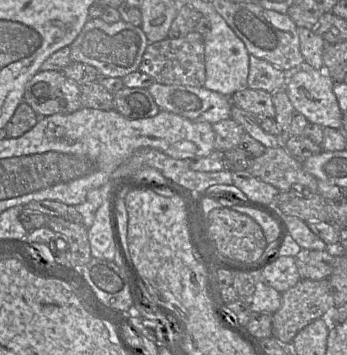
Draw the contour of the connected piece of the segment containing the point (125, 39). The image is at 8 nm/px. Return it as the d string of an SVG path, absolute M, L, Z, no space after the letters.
M89 18L70 45L71 59L95 67L102 77L123 78L139 70L148 44L146 34L140 26L127 23L122 19L115 23L107 23L101 18Z

